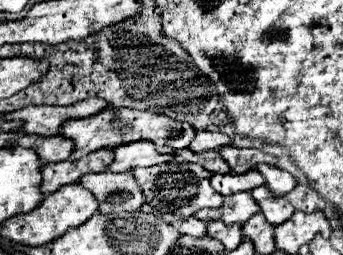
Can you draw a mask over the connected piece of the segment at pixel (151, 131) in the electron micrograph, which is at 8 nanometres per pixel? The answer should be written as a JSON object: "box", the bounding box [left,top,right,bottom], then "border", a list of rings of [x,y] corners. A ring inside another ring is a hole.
{"box":[60,108,196,160],"border":[[[106,108],[104,112],[84,120],[68,120],[68,124],[60,128],[60,134],[64,138],[74,140],[74,152],[70,160],[78,160],[94,150],[118,148],[120,144],[128,144],[134,140],[150,140],[156,146],[164,146],[172,150],[188,148],[188,144],[192,142],[192,136],[196,136],[196,130],[188,122],[172,120],[164,114],[154,114],[146,110],[130,110],[130,108]]]}

